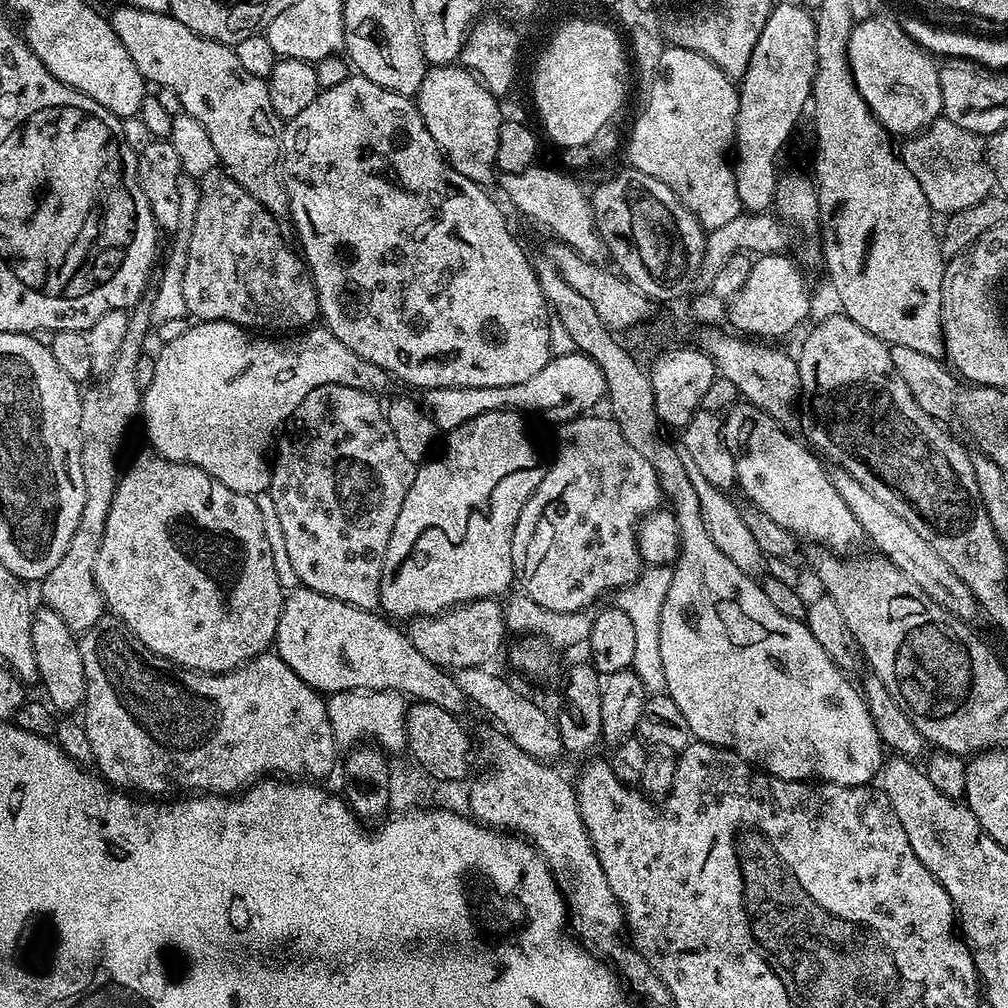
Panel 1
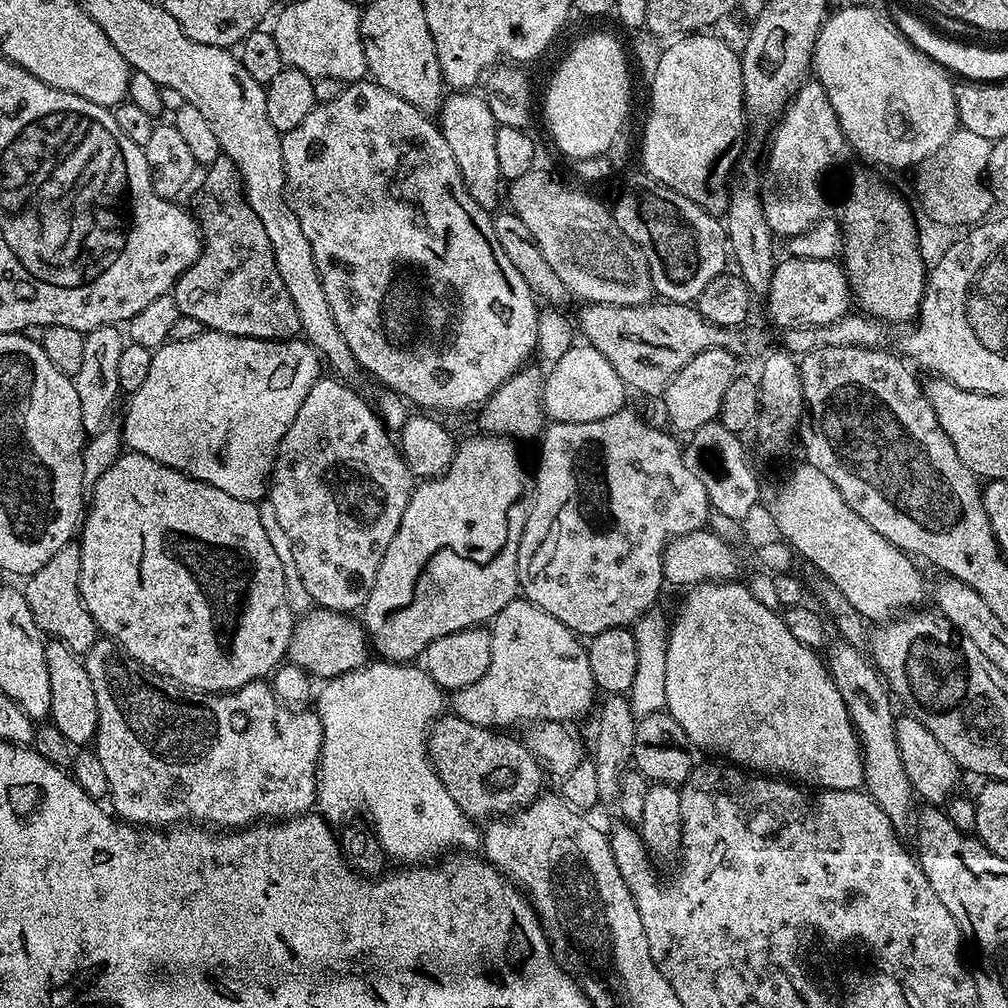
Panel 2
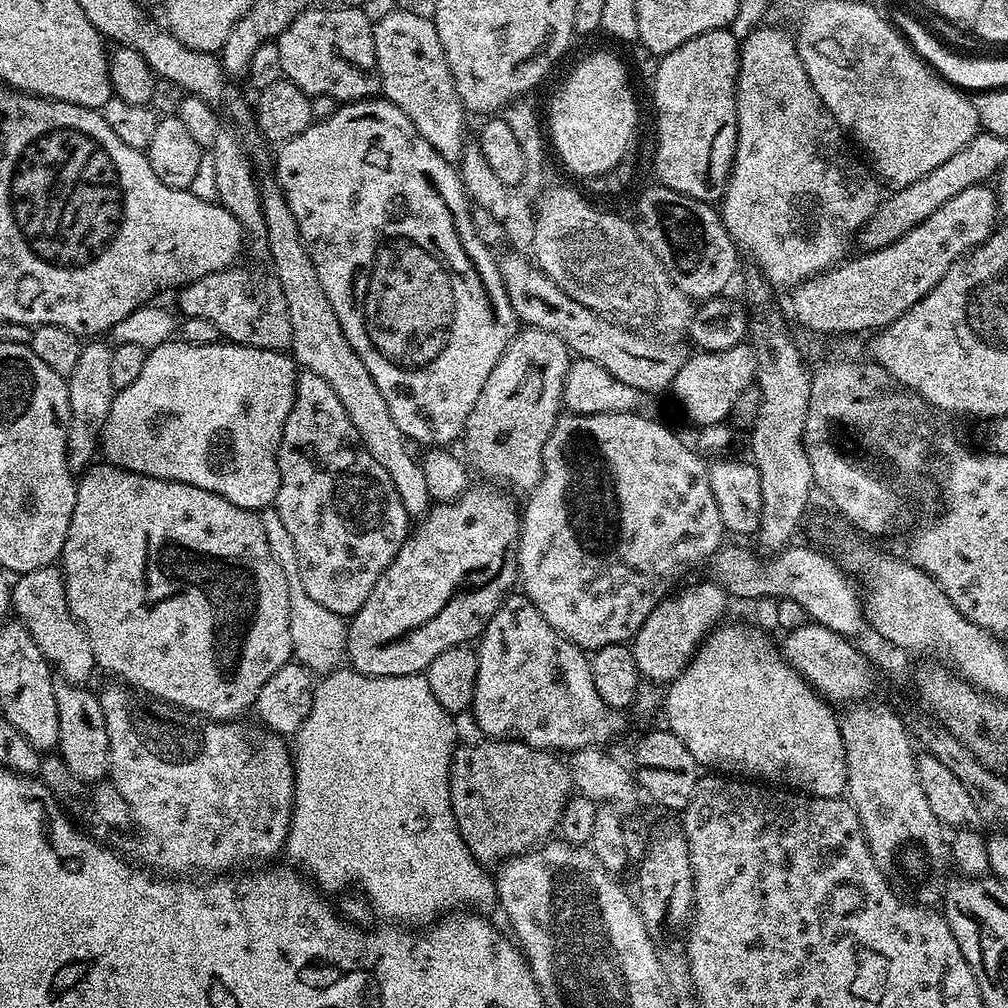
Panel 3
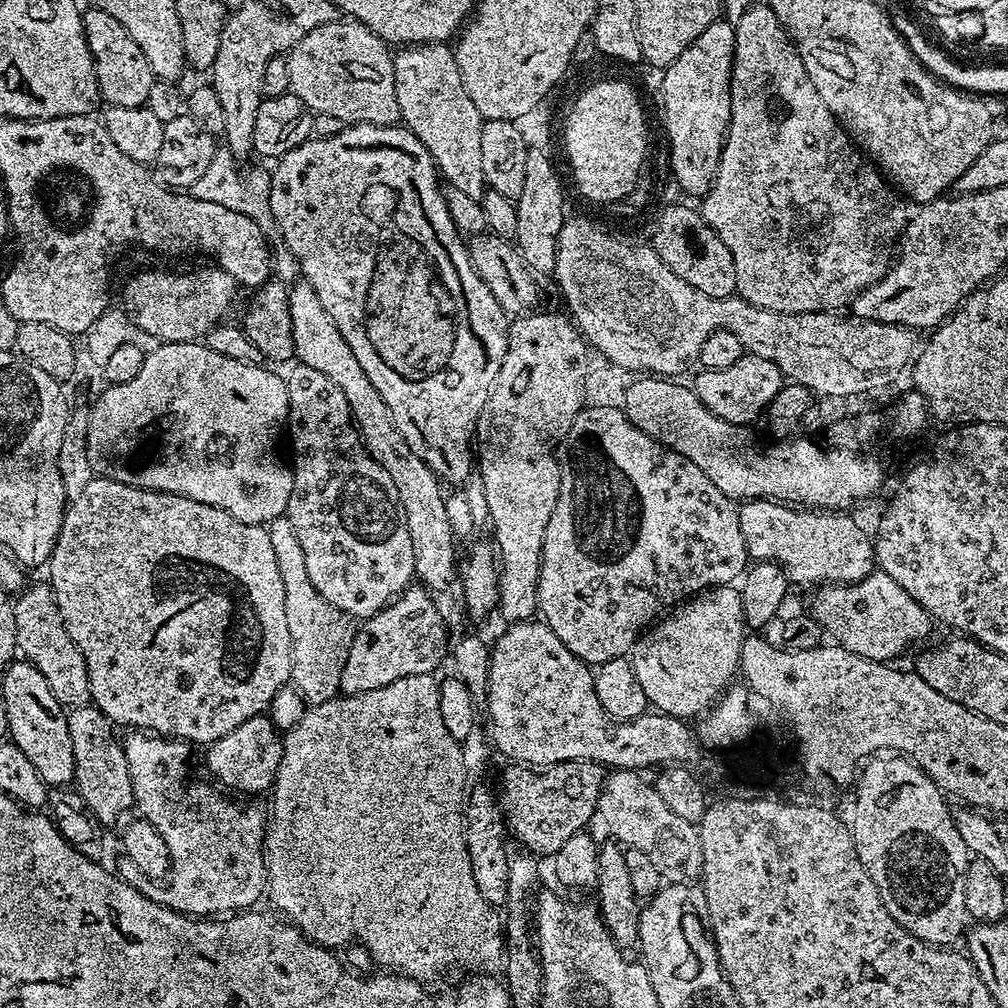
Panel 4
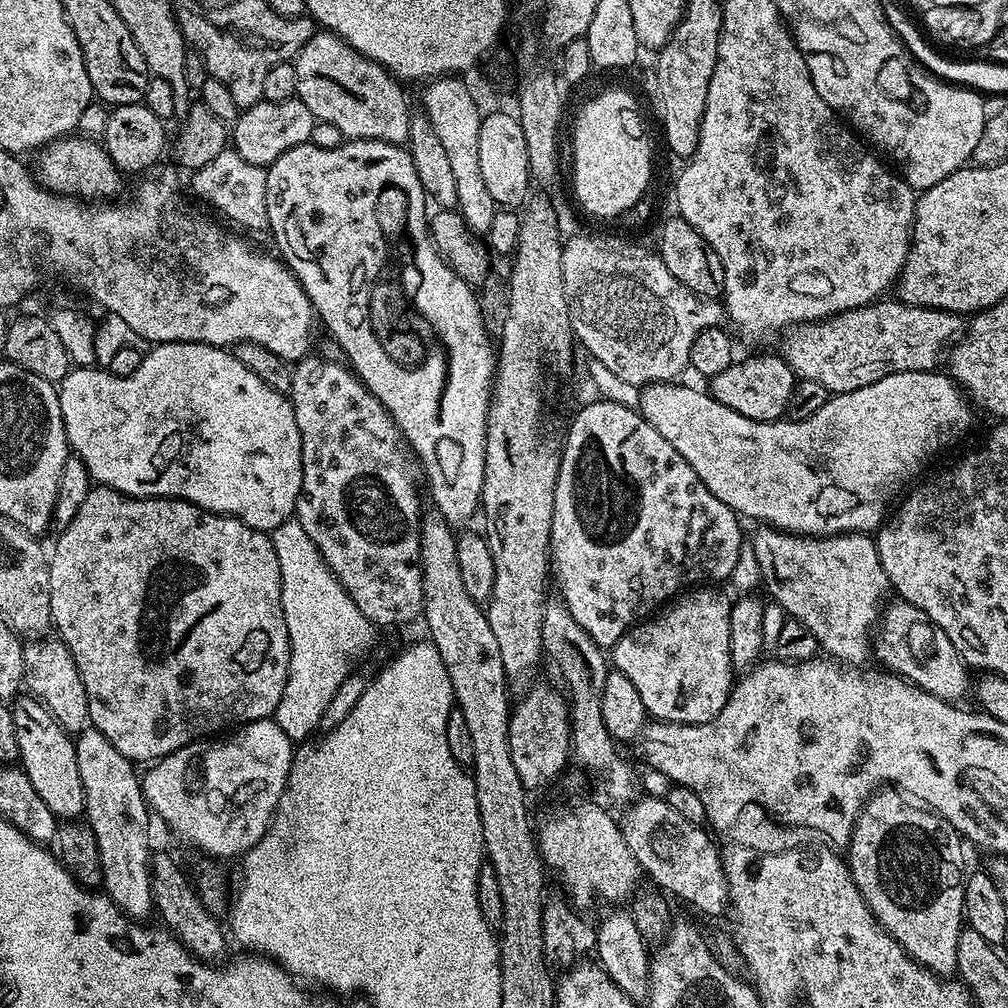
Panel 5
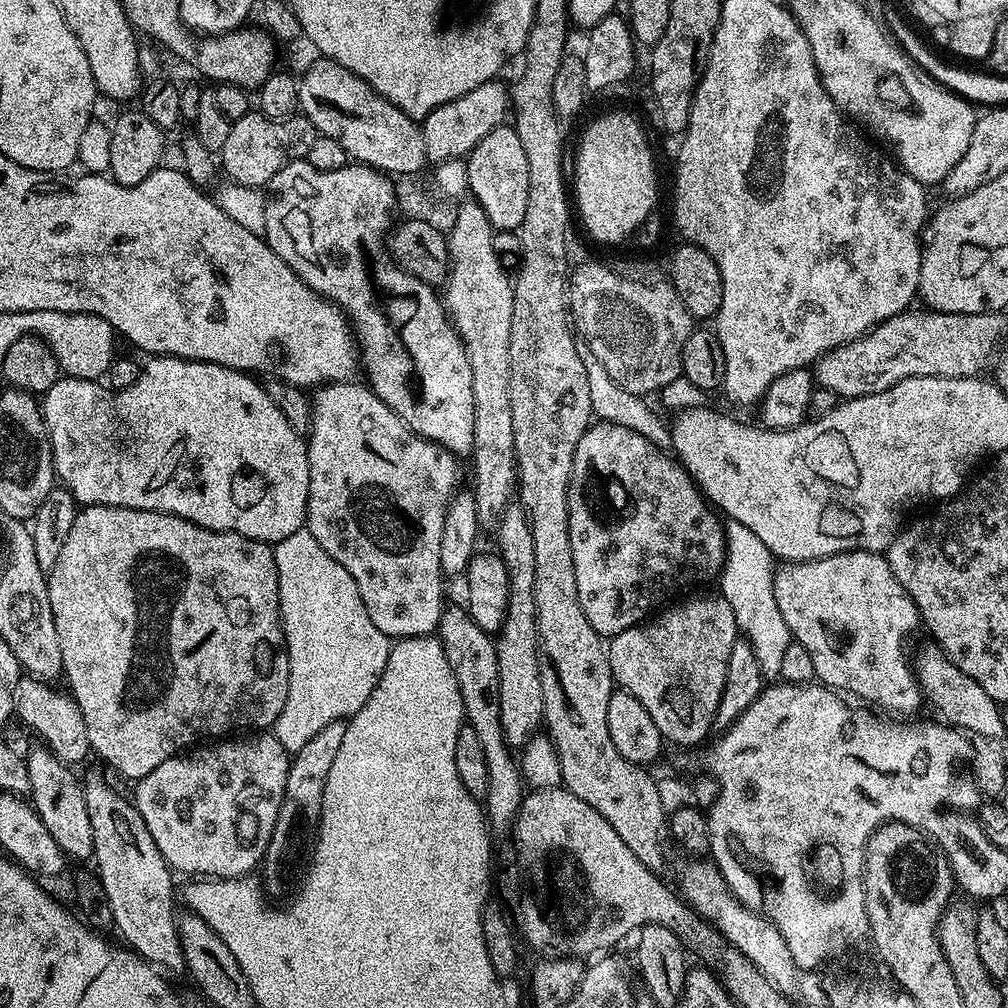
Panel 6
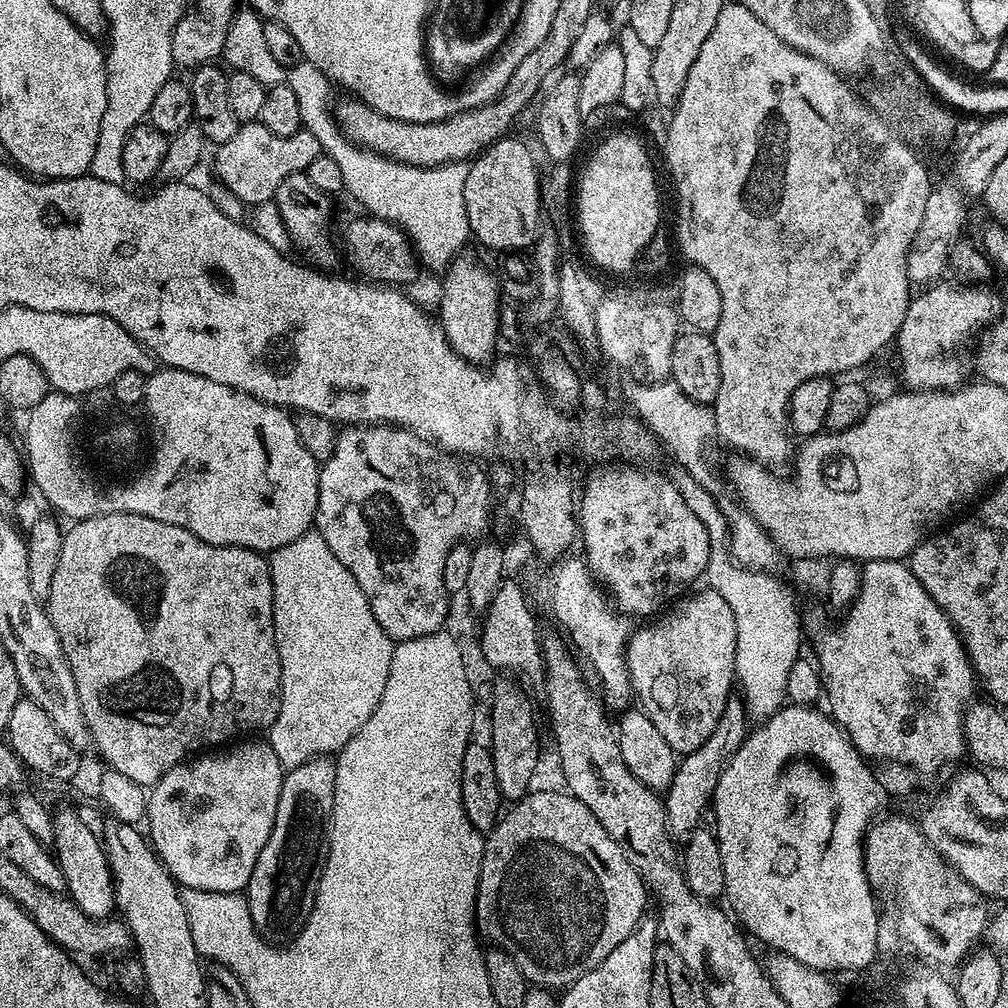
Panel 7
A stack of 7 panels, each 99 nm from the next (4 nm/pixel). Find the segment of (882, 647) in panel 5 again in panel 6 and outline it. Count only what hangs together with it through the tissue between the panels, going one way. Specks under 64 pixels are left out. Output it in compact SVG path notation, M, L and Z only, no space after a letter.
M929 645L914 658L914 671L923 697L930 700L940 712L939 717L951 727L957 727L975 737L998 740L1004 732L999 703L990 698L990 694L982 686L978 686L978 682L958 670L937 645Z

